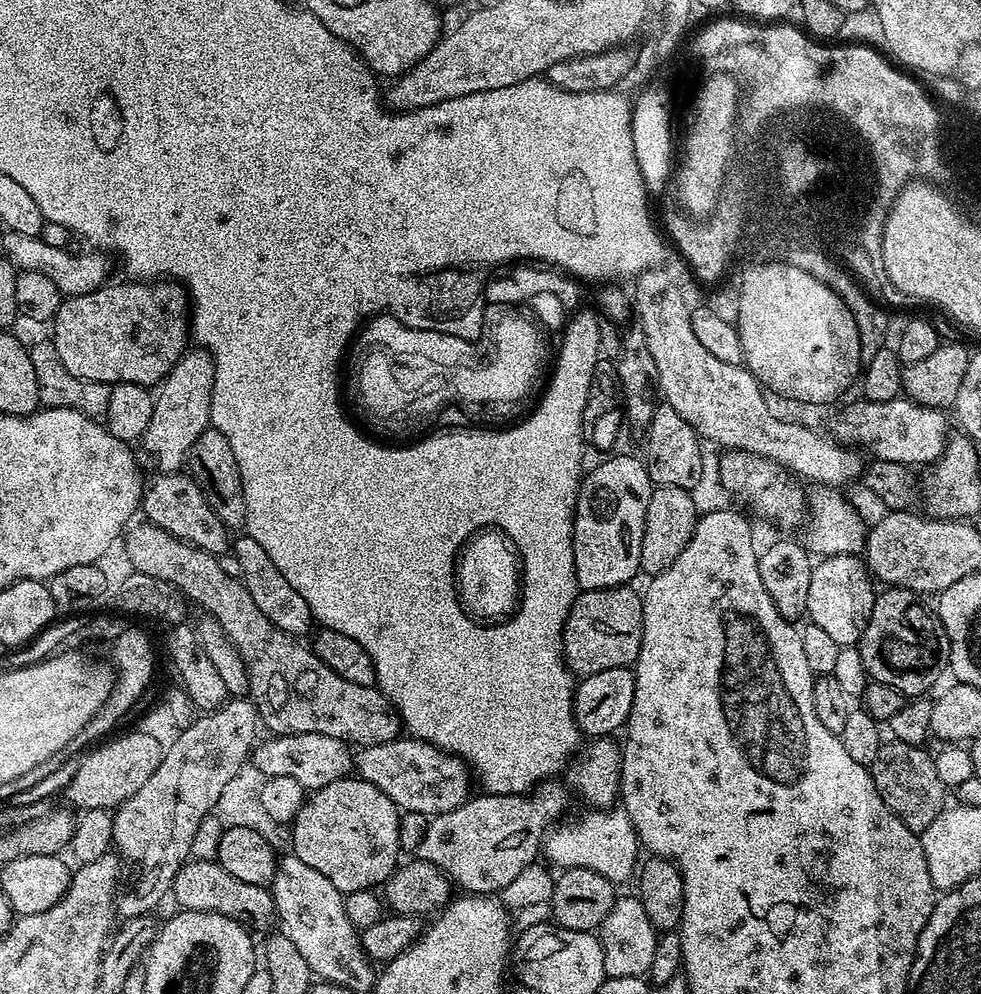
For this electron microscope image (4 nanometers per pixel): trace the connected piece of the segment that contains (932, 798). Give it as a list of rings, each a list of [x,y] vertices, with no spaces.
[[[895,738],[889,741],[889,744],[888,741],[881,743],[870,766],[872,781],[888,809],[912,832],[922,834],[946,807],[944,783],[938,778],[938,770],[934,770],[932,756],[924,753],[921,745],[907,744]]]

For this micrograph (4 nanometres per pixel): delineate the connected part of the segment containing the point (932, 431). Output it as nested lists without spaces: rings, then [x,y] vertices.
[[[904,396],[891,399],[890,402],[857,400],[834,413],[828,422],[827,431],[837,444],[862,450],[866,448],[877,460],[898,462],[905,466],[926,466],[944,452],[948,430],[946,414],[941,409],[928,408]]]

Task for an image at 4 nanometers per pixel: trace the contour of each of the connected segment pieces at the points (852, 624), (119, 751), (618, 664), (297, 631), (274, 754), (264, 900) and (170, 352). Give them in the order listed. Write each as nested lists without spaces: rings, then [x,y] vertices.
[[[856,554],[825,556],[819,563],[810,574],[810,594],[806,594],[807,619],[822,626],[822,630],[826,630],[834,642],[842,646],[859,645],[878,595],[877,589],[872,589],[873,577],[865,561]]]
[[[133,730],[133,732],[126,733],[125,736],[118,737],[117,740],[114,739],[105,739],[79,761],[81,764],[77,766],[76,773],[73,774],[72,781],[68,784],[69,802],[67,801],[67,803],[73,809],[107,808],[115,810],[134,794],[138,794],[138,789],[145,784],[146,778],[150,778],[150,774],[154,774],[154,770],[158,770],[162,744],[149,734]]]
[[[635,587],[590,588],[581,591],[576,599],[568,605],[568,616],[564,619],[564,663],[573,677],[583,678],[590,674],[598,674],[598,670],[614,670],[635,665],[642,646],[642,630],[644,629],[644,602]]]
[[[240,535],[237,540],[235,537],[231,541],[230,556],[236,559],[236,564],[240,567],[238,578],[246,586],[246,594],[254,598],[258,610],[262,610],[262,614],[266,614],[266,618],[270,618],[270,622],[274,622],[278,630],[282,630],[287,636],[304,638],[306,635],[307,637],[313,631],[314,621],[310,606],[306,606],[306,598],[302,598],[302,594],[298,594],[298,590],[294,590],[290,582],[286,582],[282,570],[278,570],[278,566],[270,562],[270,554],[262,550],[259,542],[254,542],[254,538],[250,535]]]
[[[327,734],[273,735],[268,739],[272,740],[261,739],[250,757],[251,767],[256,767],[261,777],[294,778],[305,790],[315,790],[343,780],[353,771],[354,752],[344,740],[329,738]]]
[[[189,859],[181,864],[174,885],[174,897],[181,909],[189,912],[217,912],[236,920],[249,929],[264,928],[276,916],[275,902],[271,891],[265,886],[254,886],[254,882],[241,882],[234,874],[226,874],[222,866],[213,860]]]
[[[161,278],[151,282],[109,282],[90,294],[70,296],[60,301],[56,317],[51,321],[50,339],[62,358],[62,366],[83,380],[113,384],[159,385],[176,365],[190,344],[190,293],[183,284]]]

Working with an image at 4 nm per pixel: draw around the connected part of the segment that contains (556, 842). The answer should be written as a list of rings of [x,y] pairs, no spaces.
[[[584,810],[577,820],[567,820],[557,823],[545,835],[542,852],[548,855],[549,865],[557,864],[560,870],[589,868],[613,882],[626,879],[631,872],[633,875],[632,859],[636,856],[638,841],[634,826],[623,810]]]

